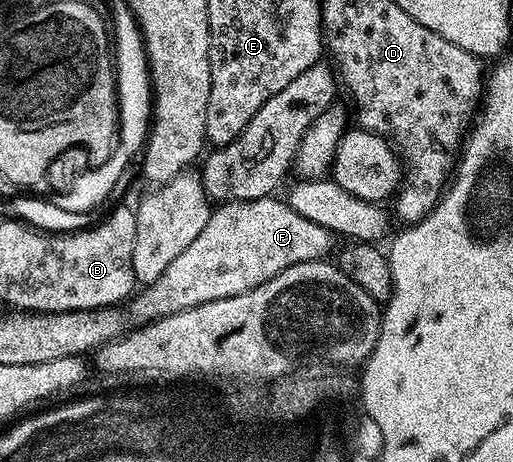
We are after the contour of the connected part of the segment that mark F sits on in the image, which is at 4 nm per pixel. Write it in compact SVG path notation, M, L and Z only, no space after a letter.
M265 196L259 200L237 200L232 204L215 207L204 230L196 234L192 246L188 246L188 250L184 250L184 254L180 254L172 262L172 266L168 266L168 270L160 274L160 278L145 285L141 289L142 293L139 291L129 301L130 320L133 323L131 325L145 326L162 316L171 316L192 306L200 306L204 302L216 302L220 298L232 298L236 294L244 294L253 288L261 288L272 278L276 278L276 274L288 270L288 266L329 257L331 255L329 252L335 251L335 234L324 226L302 217L296 210L290 208L285 199L278 199L274 196Z

